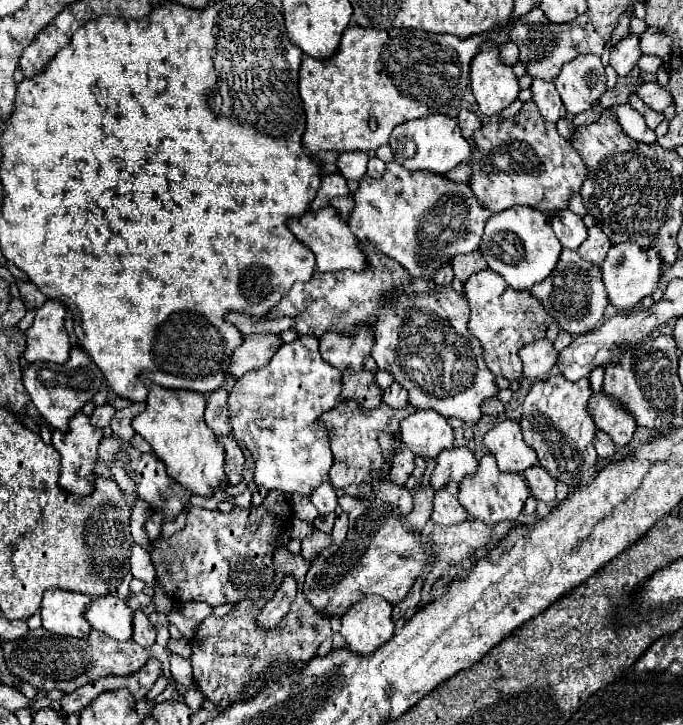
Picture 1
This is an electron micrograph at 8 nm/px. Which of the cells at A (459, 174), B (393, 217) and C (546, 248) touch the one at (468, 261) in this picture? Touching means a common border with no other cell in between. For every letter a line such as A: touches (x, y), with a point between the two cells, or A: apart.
A: apart
B: touches (463, 253)
C: touches (484, 258)

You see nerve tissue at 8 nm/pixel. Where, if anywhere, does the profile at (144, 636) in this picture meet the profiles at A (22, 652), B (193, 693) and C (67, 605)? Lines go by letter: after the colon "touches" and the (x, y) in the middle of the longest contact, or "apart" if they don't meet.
A: touches (138, 644)
B: apart
C: apart

